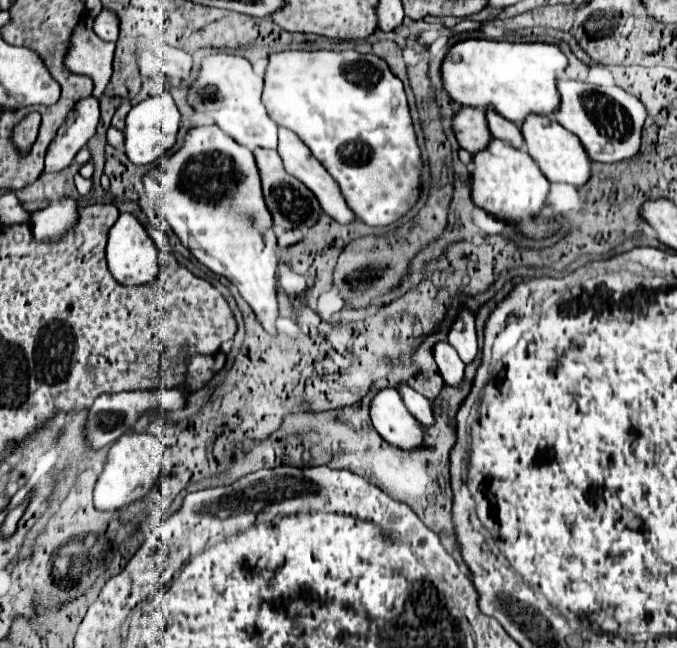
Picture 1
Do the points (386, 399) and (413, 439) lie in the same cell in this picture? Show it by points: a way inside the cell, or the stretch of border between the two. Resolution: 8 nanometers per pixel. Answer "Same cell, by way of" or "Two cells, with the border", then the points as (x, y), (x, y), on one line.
Same cell, by way of (393, 419)

